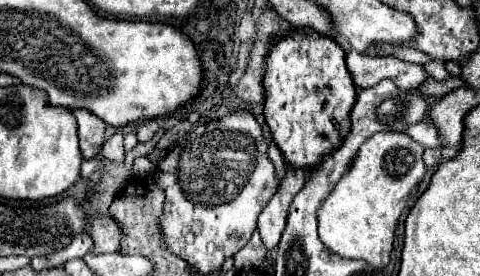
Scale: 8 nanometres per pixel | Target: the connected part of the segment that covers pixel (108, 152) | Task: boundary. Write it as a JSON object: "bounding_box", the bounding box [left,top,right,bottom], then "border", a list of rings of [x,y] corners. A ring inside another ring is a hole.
{"bounding_box":[103,134,125,162],"border":[[[115,134],[111,136],[105,144],[103,144],[103,156],[107,160],[113,160],[113,162],[123,162],[125,158],[125,146],[123,146],[123,134]]]}

